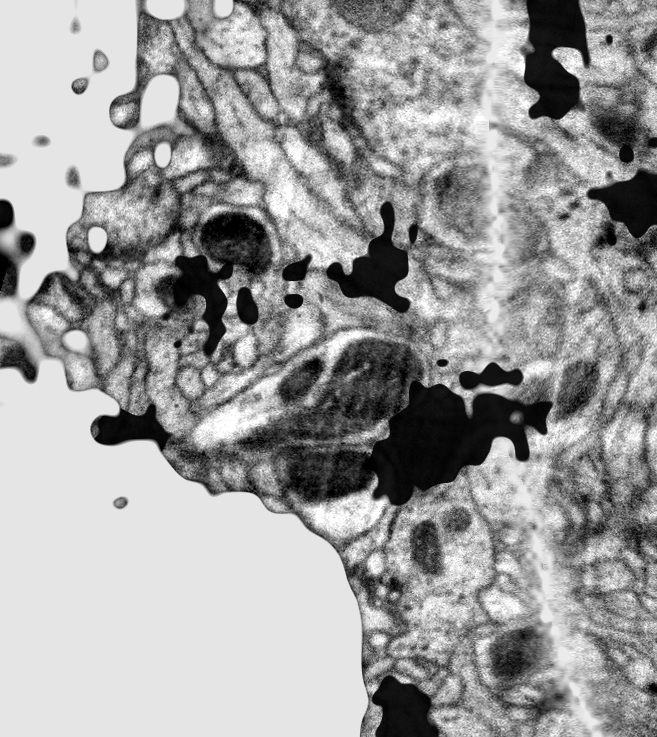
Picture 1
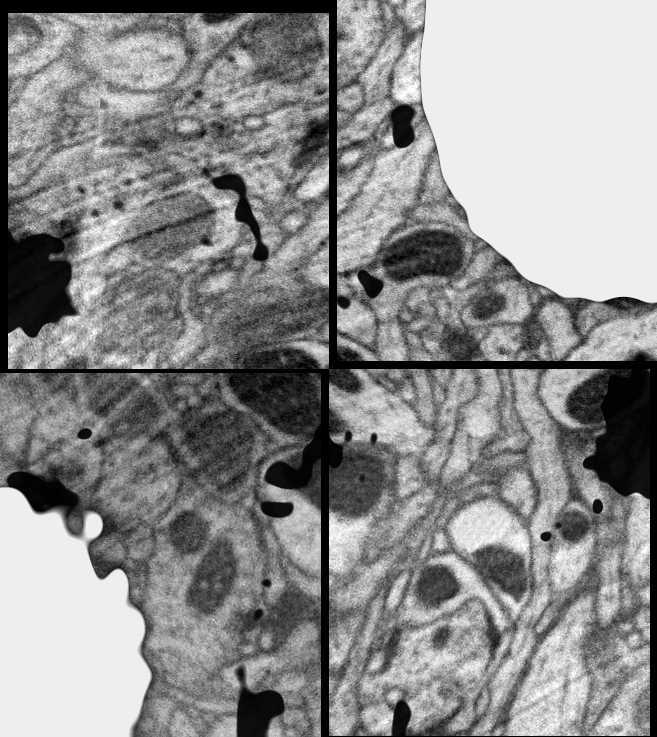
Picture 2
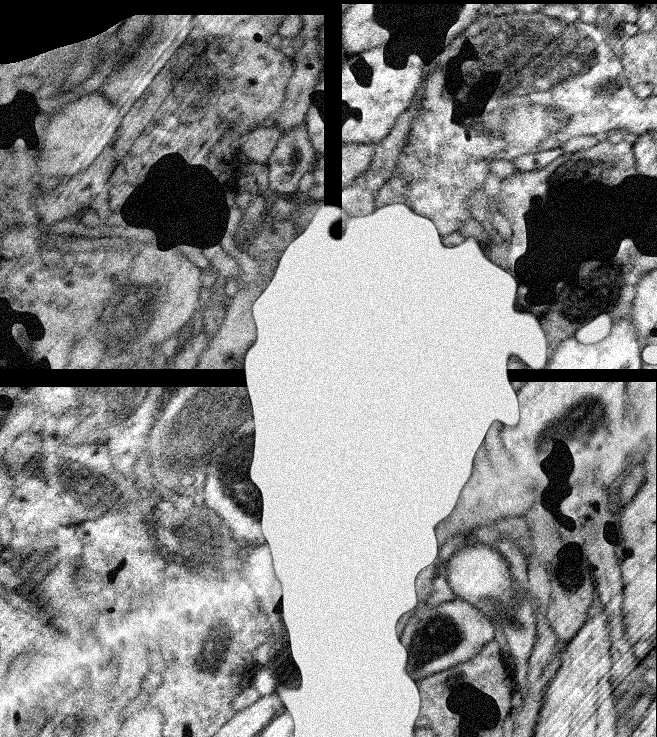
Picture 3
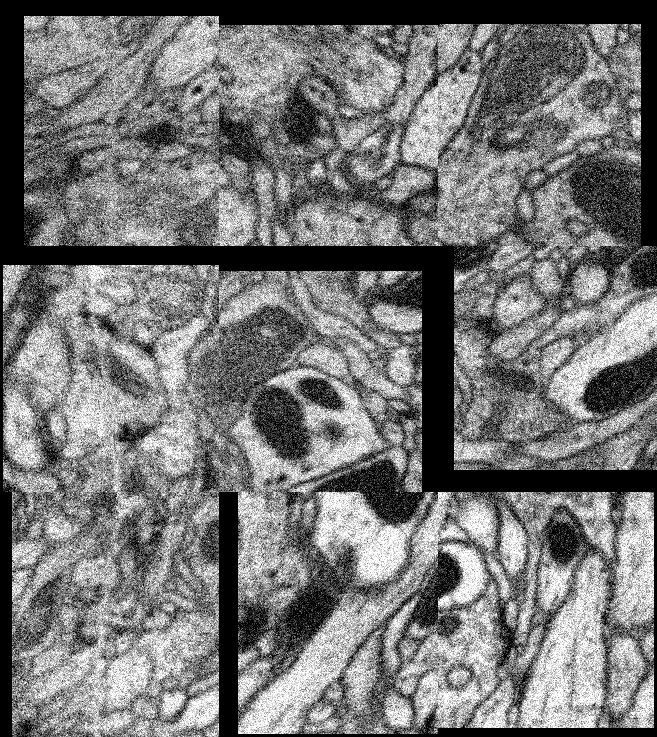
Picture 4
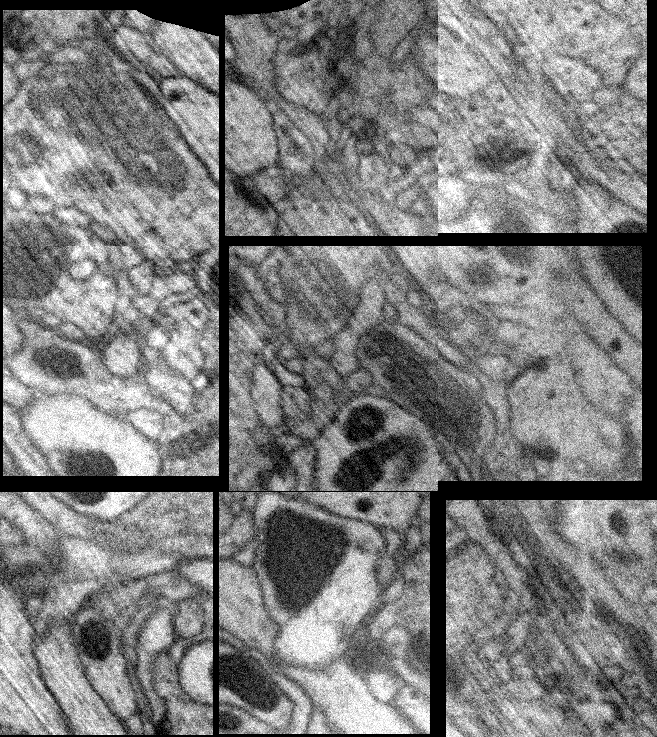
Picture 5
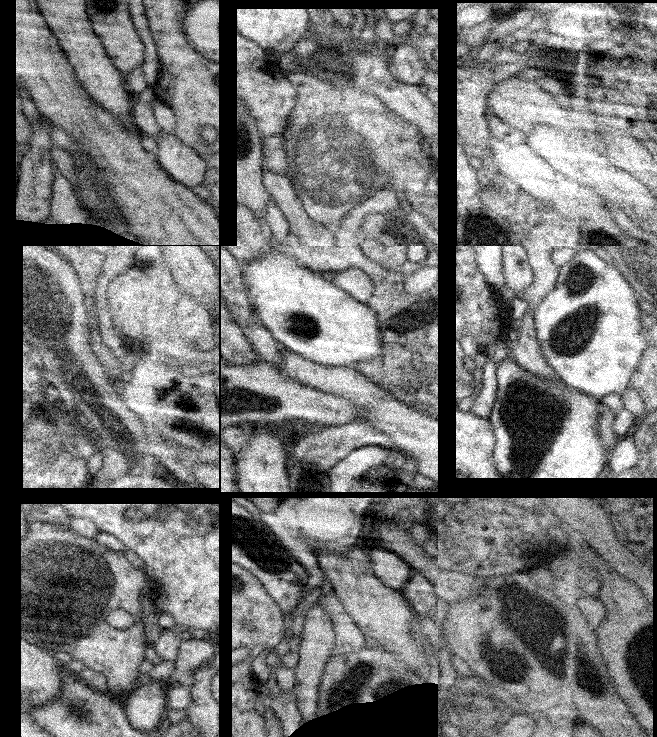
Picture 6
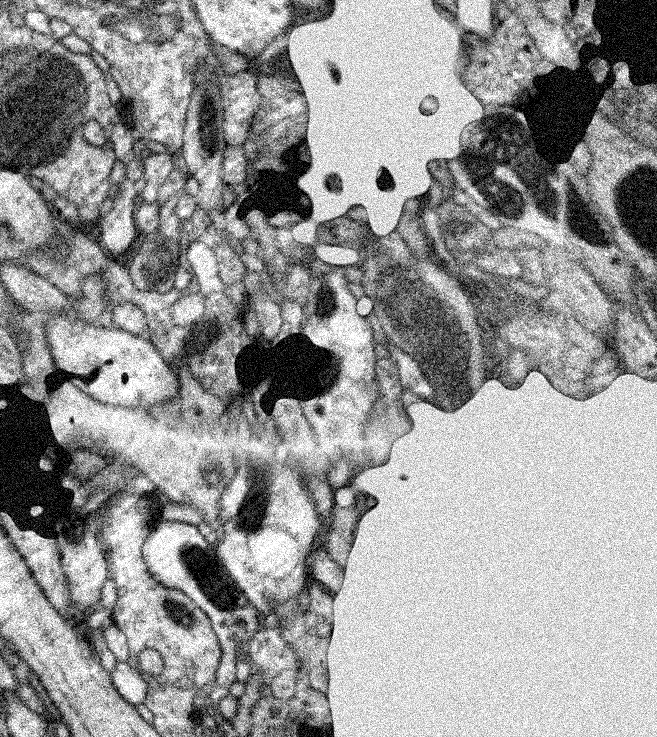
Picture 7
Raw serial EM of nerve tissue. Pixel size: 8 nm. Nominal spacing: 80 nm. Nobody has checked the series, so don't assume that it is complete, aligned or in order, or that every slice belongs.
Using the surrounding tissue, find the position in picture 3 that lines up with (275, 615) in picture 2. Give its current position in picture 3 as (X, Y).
(277, 662)

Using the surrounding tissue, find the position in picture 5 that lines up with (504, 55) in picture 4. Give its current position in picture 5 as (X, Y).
(129, 83)

